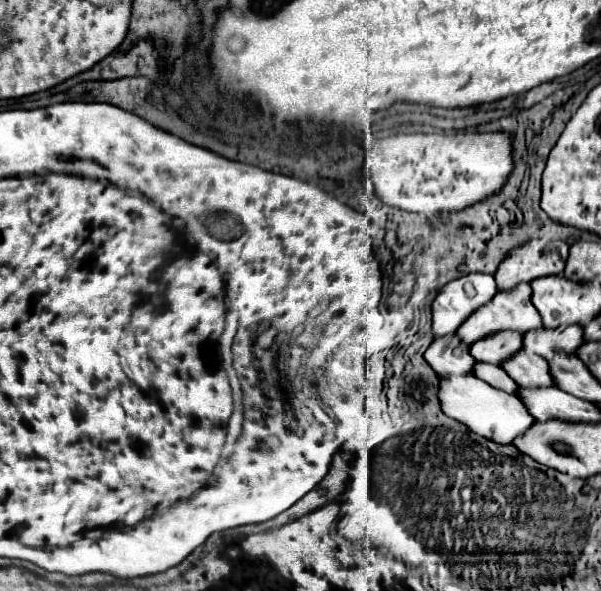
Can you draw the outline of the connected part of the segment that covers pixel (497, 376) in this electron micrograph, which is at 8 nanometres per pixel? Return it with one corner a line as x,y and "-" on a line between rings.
477,363
477,373
475,375
479,379
487,381
489,385
505,391
505,393
511,393
511,395
519,393
519,385
505,371
501,371
501,367
493,367
489,363

